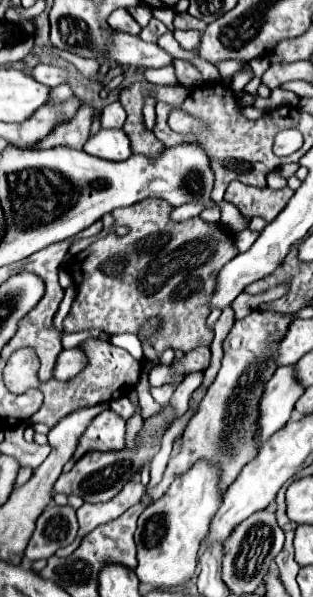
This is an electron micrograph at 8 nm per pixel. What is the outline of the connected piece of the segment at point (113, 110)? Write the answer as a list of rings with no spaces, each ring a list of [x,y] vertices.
[[[119,101],[109,103],[101,111],[101,127],[123,127],[125,123],[125,109],[121,107]]]

